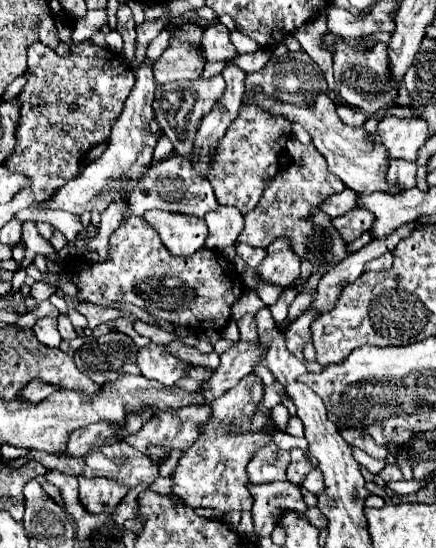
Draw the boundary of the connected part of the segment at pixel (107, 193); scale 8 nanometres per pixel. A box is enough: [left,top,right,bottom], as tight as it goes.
[40,58,158,214]

